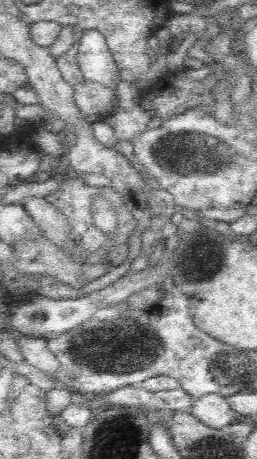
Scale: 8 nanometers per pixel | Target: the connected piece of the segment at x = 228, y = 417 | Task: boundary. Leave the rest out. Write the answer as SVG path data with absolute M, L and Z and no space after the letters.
M221 393L205 394L193 400L190 411L200 422L217 429L232 425L238 418Z

